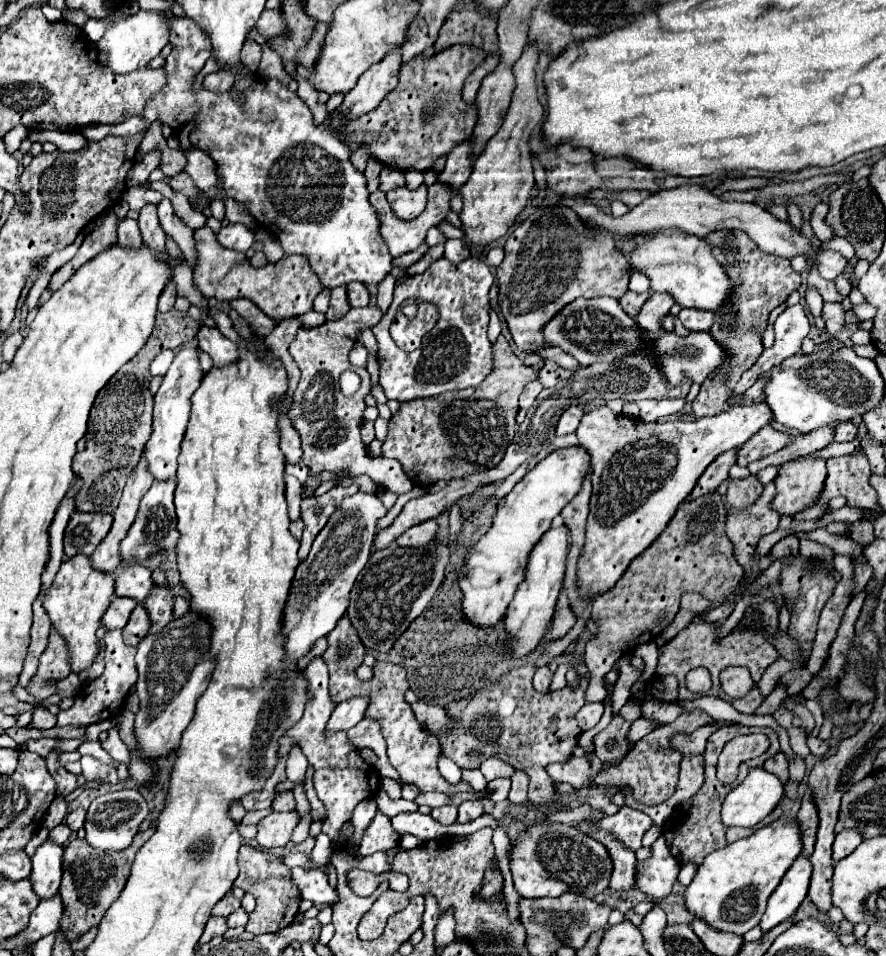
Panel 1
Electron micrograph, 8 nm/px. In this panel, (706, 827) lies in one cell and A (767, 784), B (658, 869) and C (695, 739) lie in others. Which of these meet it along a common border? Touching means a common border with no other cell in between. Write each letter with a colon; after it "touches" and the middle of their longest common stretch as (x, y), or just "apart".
A: touches (733, 789)
B: touches (669, 849)
C: touches (709, 737)

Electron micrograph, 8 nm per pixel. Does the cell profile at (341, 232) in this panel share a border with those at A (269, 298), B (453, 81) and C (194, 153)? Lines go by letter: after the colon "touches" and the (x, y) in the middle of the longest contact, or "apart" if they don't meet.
A: touches (310, 264)
B: touches (362, 113)
C: touches (213, 161)

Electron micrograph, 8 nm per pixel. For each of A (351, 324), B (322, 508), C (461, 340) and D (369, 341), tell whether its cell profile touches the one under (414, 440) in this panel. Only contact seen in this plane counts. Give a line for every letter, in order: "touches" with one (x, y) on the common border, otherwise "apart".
A: touches (401, 467)
B: apart
C: touches (458, 389)
D: apart

